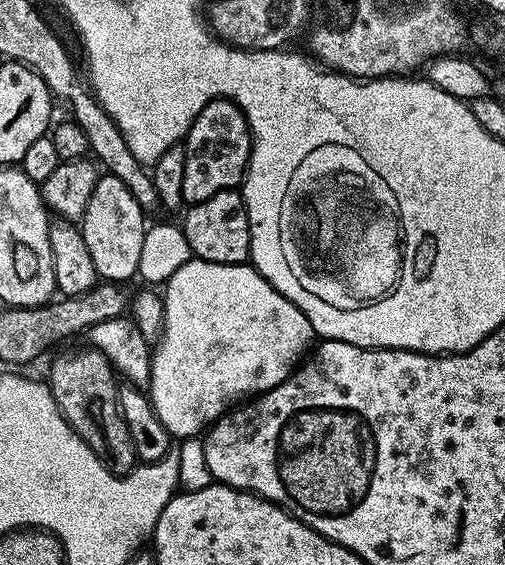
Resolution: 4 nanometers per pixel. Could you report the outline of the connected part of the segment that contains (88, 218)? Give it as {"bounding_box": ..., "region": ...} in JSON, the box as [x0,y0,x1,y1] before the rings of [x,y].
{"bounding_box":[80,174,148,286],"region":[[[106,174],[99,179],[80,227],[84,242],[88,242],[92,262],[96,262],[96,270],[103,281],[122,286],[125,280],[135,279],[139,275],[141,250],[144,249],[148,231],[146,220],[147,213],[143,212],[132,196],[132,191],[120,178]]]}

